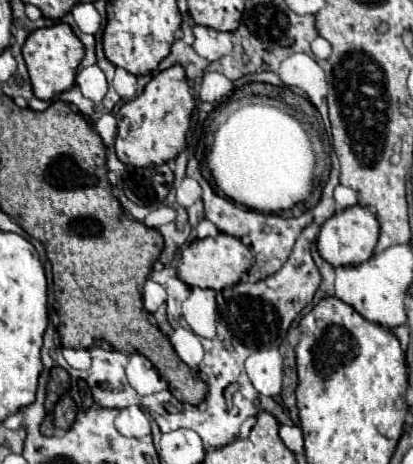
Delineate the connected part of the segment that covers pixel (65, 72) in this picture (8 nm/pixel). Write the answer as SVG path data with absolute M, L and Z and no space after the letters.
M58 22L48 28L34 30L28 36L28 40L22 48L22 54L24 54L26 66L28 66L28 74L30 74L30 82L32 82L32 90L36 94L36 98L52 100L58 94L62 94L74 86L78 64L84 58L84 44L78 40L78 36L72 32L72 28L68 24Z

